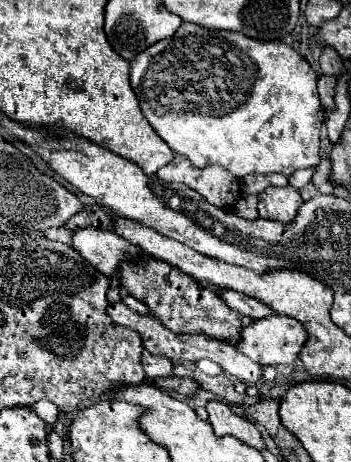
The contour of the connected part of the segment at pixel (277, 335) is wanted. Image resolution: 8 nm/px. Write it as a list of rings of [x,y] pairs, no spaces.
[[[272,314],[262,320],[254,320],[250,326],[242,328],[242,336],[236,344],[236,350],[264,366],[266,364],[294,364],[304,342],[306,342],[306,330],[302,324],[298,324],[298,320]]]

